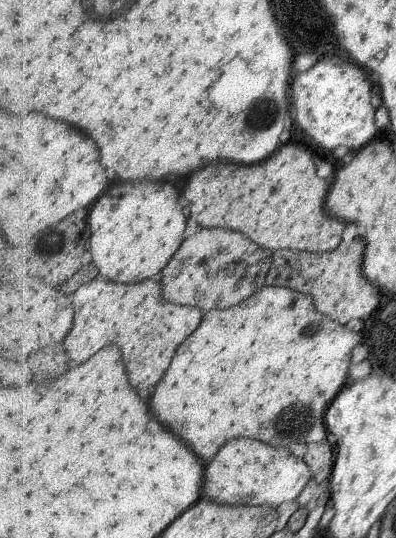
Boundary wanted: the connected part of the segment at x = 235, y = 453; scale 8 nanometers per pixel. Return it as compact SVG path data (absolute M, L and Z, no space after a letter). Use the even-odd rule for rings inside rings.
M238 438L230 442L208 465L204 495L230 506L278 507L284 501L296 500L304 486L313 479L309 465L304 464L299 457L286 454L282 448L274 448L250 438Z

